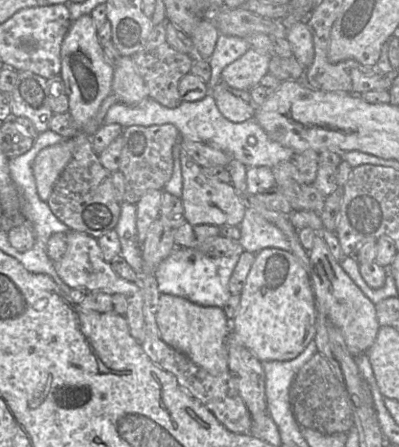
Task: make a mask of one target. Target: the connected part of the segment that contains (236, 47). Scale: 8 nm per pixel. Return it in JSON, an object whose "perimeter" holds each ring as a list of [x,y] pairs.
{"perimeter":[[[220,34],[213,54],[207,59],[211,67],[210,91],[219,84],[223,69],[252,49],[249,38]]]}

